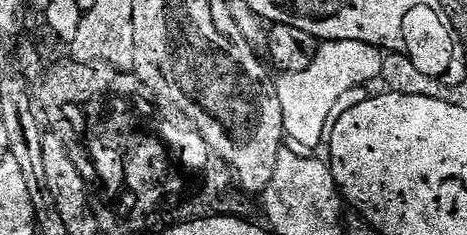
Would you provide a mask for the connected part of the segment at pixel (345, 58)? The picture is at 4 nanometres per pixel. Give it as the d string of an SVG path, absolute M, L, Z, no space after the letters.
M359 41L326 42L305 72L283 74L276 81L276 90L281 101L284 135L292 142L318 149L322 145L323 127L336 101L355 87L378 81L383 55L380 47Z

